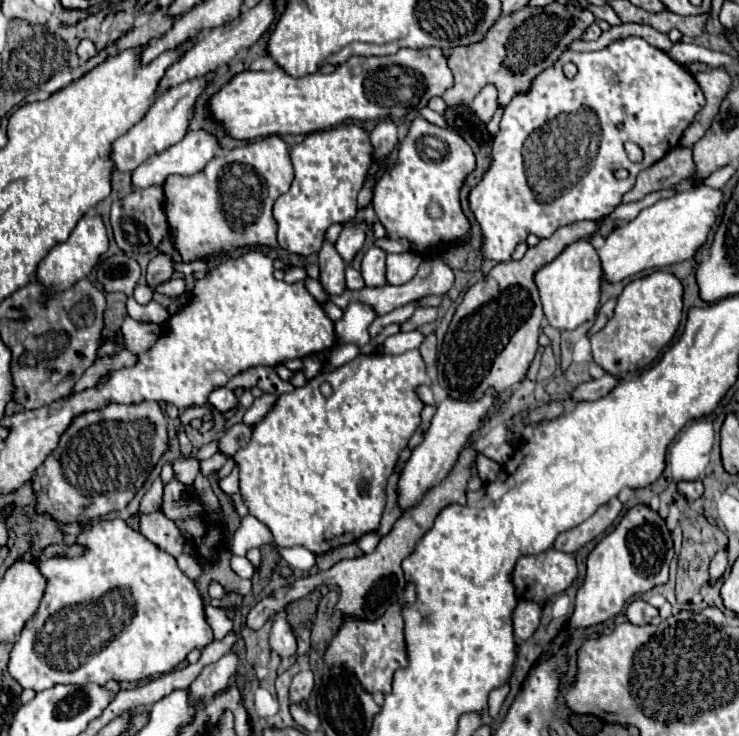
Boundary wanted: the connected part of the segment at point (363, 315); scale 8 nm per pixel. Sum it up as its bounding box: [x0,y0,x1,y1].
[335,302,375,346]

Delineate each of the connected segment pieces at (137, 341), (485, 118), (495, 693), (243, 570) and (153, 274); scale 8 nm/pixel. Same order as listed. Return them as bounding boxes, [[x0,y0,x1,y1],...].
[[121,316,163,354],[471,84,497,124],[488,683,510,719],[231,556,255,578],[147,254,173,288]]

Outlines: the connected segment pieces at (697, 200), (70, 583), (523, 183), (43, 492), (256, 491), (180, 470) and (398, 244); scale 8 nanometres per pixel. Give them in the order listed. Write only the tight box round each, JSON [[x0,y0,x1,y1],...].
[[597,184,723,284],[9,518,213,692],[469,36,705,262],[31,400,169,522],[233,350,431,554],[173,458,199,490],[375,238,409,252]]

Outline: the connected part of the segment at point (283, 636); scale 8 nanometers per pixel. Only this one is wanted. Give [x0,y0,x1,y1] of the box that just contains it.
[269,612,297,658]

